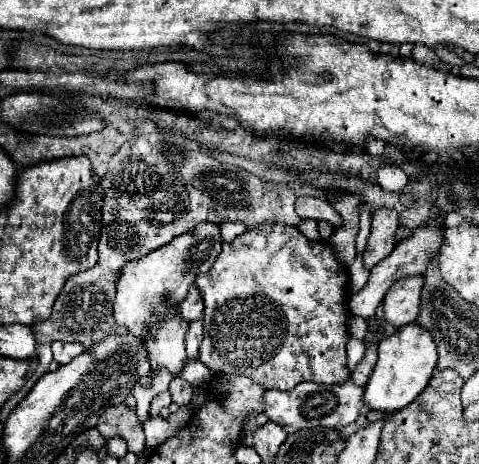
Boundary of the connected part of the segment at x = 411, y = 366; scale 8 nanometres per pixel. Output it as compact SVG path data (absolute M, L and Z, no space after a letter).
M407 324L399 328L395 334L383 338L379 342L379 360L373 368L373 374L365 386L365 404L371 410L395 412L411 404L427 386L437 364L437 346L433 344L433 336L425 332L419 324Z

